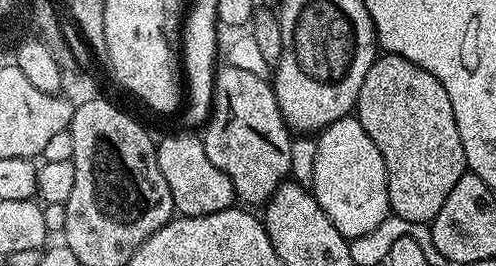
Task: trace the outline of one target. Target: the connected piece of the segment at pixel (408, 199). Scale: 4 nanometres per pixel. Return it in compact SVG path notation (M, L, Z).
M381 54L370 65L366 81L362 81L362 89L358 89L354 118L360 122L362 129L366 129L366 133L370 133L370 141L374 141L374 145L378 145L378 153L382 153L391 214L402 217L409 225L431 224L446 197L450 197L450 189L458 185L466 170L462 137L458 133L458 121L454 121L454 105L450 105L450 97L442 81L406 57Z

